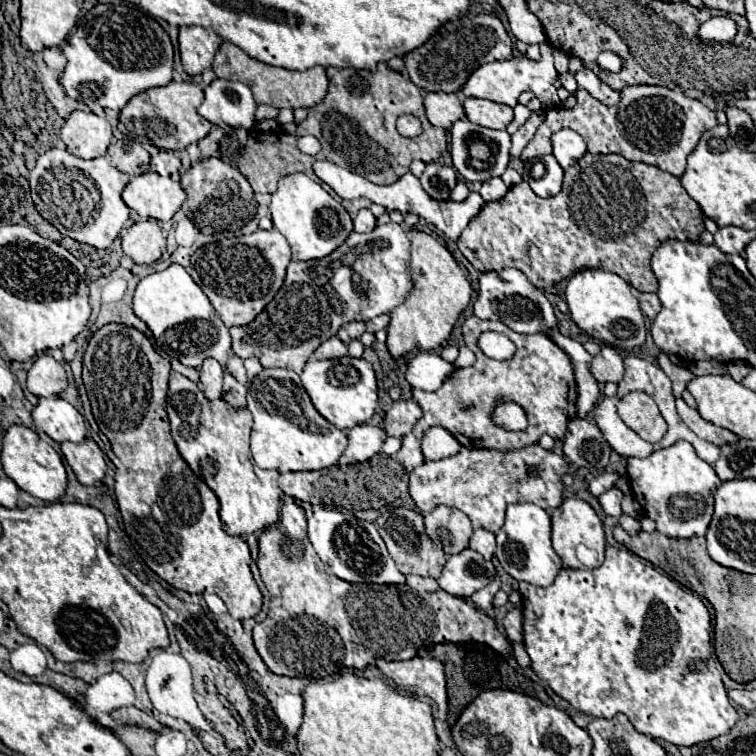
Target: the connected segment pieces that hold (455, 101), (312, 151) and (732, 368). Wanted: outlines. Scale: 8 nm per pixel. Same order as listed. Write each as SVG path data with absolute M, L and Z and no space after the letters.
M425 92L423 104L427 110L427 118L433 126L449 130L457 120L465 118L463 102L457 98L457 94Z
M310 135L302 136L297 142L298 148L305 154L314 156L321 150L320 142Z
M741 360L727 364L727 372L729 372L731 378L735 378L737 382L741 382L741 378L745 378L751 370L753 370L753 368L751 368L747 362L741 362Z

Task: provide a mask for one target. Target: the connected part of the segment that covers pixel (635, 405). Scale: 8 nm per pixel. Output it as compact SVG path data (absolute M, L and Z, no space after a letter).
M643 392L625 394L617 410L623 422L647 442L659 442L667 432L667 422L659 414L659 408Z

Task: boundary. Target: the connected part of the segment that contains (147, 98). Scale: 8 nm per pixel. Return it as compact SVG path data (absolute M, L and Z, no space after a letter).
M169 82L161 88L145 90L133 96L119 116L119 130L131 138L145 136L153 146L165 150L185 150L191 142L199 142L211 130L211 124L197 114L203 102L203 90L193 82Z

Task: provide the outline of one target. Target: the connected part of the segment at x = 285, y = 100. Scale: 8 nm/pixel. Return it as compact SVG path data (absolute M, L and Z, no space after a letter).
M223 42L219 46L219 50L215 54L213 70L215 70L217 78L239 80L239 82L251 86L257 104L267 104L267 106L275 106L275 108L291 108L291 110L311 108L311 106L323 102L327 88L329 88L329 80L327 80L323 66L313 66L305 72L291 72L285 68L277 68L271 64L259 62L259 60L247 56L239 46L235 46L231 42Z

